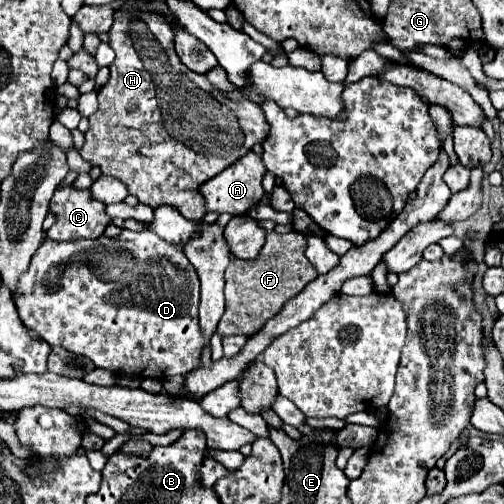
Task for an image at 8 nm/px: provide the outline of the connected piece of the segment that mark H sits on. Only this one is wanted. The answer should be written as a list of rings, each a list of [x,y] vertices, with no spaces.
[[[137,5],[121,7],[121,11],[115,11],[113,27],[107,35],[115,51],[115,61],[109,67],[111,77],[107,85],[99,89],[99,109],[89,117],[89,129],[79,155],[91,167],[99,167],[103,175],[117,177],[139,203],[153,209],[171,205],[187,219],[201,219],[205,215],[205,203],[199,185],[247,155],[253,145],[267,139],[269,123],[265,113],[257,103],[247,101],[239,93],[217,91],[203,75],[189,71],[175,53],[173,23],[165,15],[139,9]]]

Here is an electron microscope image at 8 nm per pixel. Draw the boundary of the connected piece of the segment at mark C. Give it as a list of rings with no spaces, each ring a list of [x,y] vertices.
[[[57,189],[51,199],[51,211],[57,215],[57,223],[47,231],[47,237],[53,241],[95,239],[109,223],[105,205],[91,199],[89,189]]]

